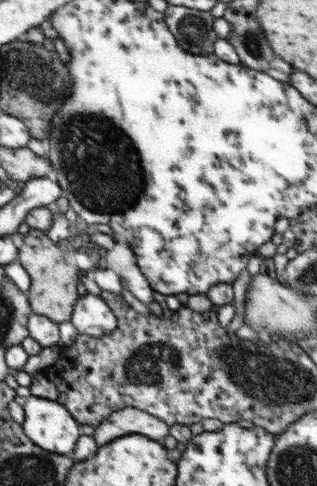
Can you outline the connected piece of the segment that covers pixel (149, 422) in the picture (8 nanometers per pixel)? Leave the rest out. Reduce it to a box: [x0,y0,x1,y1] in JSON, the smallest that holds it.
[92,407,169,446]

